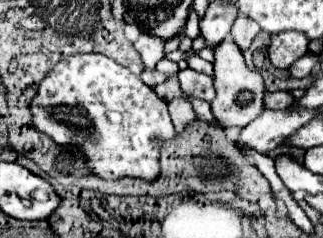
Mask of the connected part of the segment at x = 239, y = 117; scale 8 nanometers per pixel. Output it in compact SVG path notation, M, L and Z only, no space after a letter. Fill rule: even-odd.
M221 41L217 47L213 47L215 55L215 91L217 97L211 101L213 115L221 127L245 127L249 121L253 121L259 111L263 111L263 97L265 97L265 83L261 73L251 71L241 55L241 49L233 41Z

